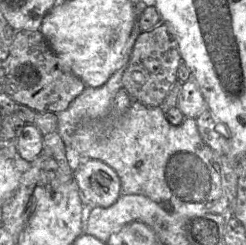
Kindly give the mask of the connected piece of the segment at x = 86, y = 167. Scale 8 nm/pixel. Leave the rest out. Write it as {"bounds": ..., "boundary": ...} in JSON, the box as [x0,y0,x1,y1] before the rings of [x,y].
{"bounds":[74,159,122,207],"boundary":[[[97,159],[82,160],[74,179],[84,200],[98,207],[110,207],[122,194],[115,170]]]}

